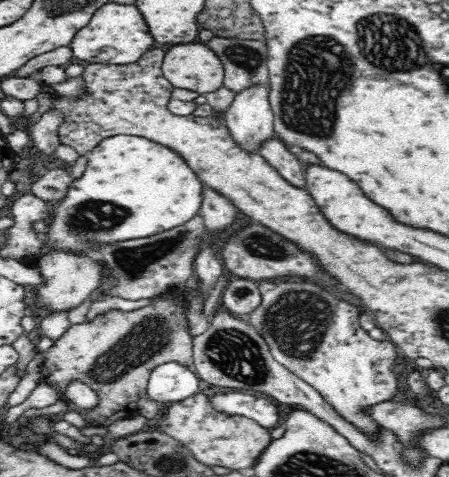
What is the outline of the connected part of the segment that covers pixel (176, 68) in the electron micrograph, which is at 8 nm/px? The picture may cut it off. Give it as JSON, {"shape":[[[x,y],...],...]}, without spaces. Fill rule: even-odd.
{"shape":[[[205,43],[173,45],[163,62],[163,76],[175,86],[212,95],[224,84],[224,66]]]}

